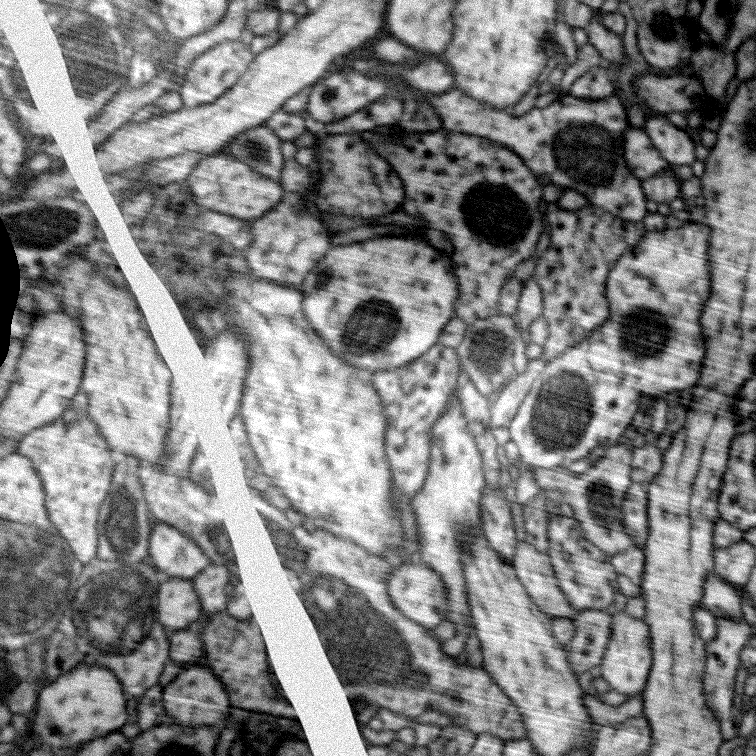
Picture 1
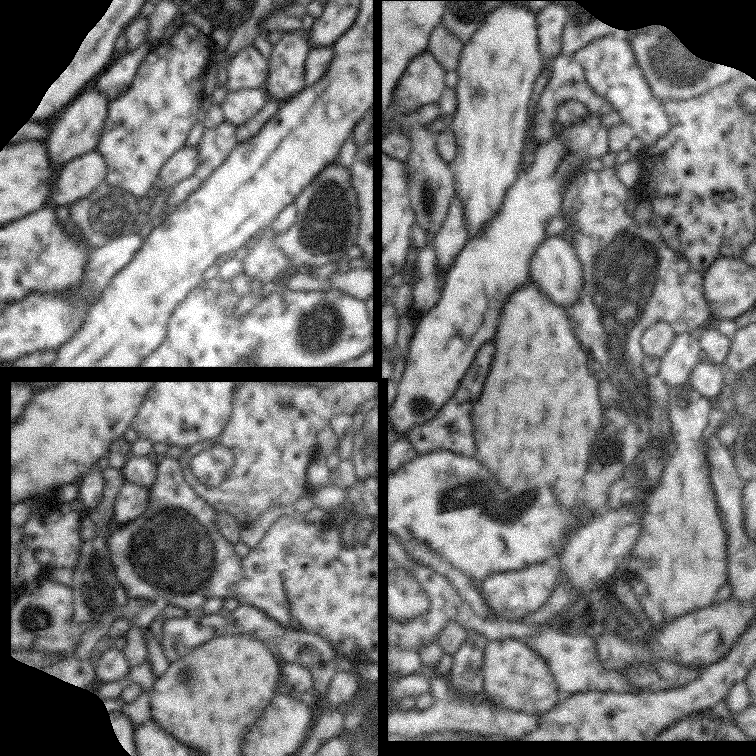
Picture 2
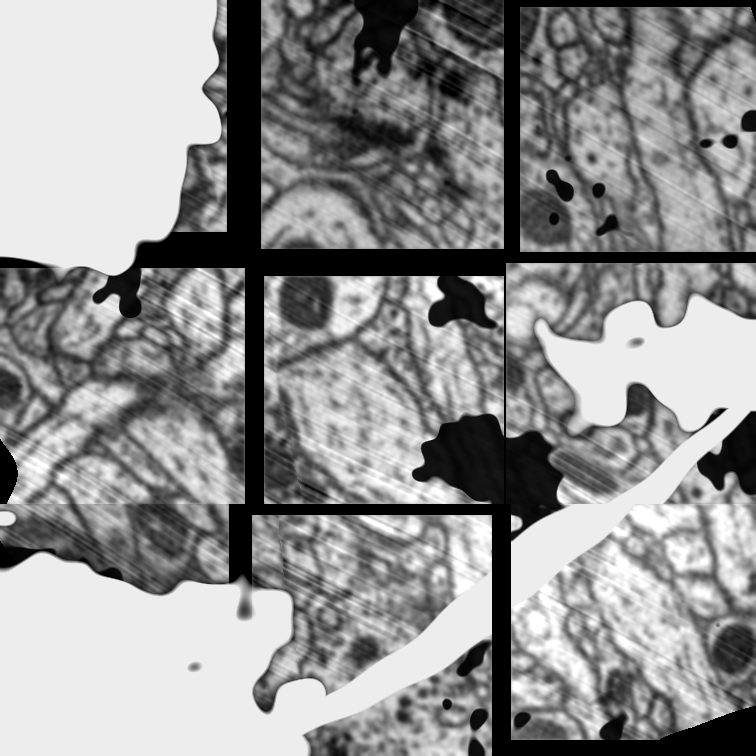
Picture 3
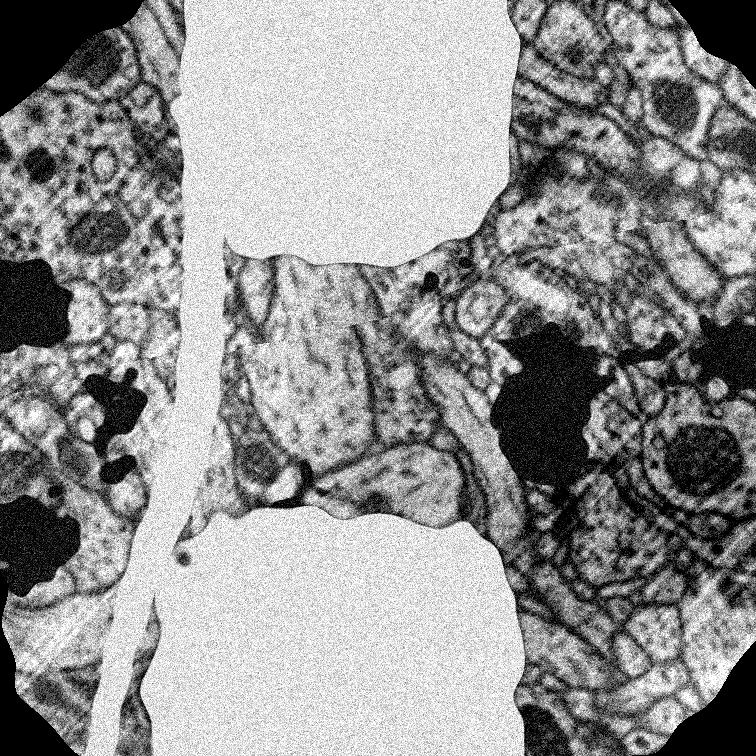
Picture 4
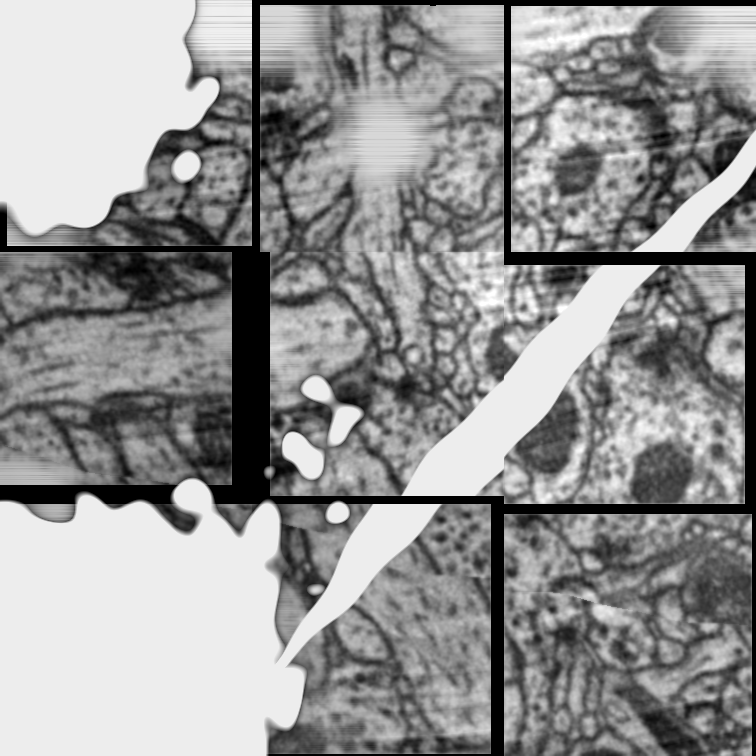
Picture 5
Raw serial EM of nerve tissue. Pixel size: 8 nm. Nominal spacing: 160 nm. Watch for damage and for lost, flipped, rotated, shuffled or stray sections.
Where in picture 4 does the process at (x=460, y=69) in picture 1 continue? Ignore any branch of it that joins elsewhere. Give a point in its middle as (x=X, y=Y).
(x=741, y=645)

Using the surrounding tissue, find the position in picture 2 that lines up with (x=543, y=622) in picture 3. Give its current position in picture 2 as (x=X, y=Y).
(x=574, y=132)

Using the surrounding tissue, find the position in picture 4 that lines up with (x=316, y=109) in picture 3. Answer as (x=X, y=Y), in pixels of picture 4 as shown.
(x=532, y=570)

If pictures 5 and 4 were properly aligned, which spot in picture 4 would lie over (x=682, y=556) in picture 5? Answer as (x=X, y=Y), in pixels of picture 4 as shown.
(x=567, y=125)

